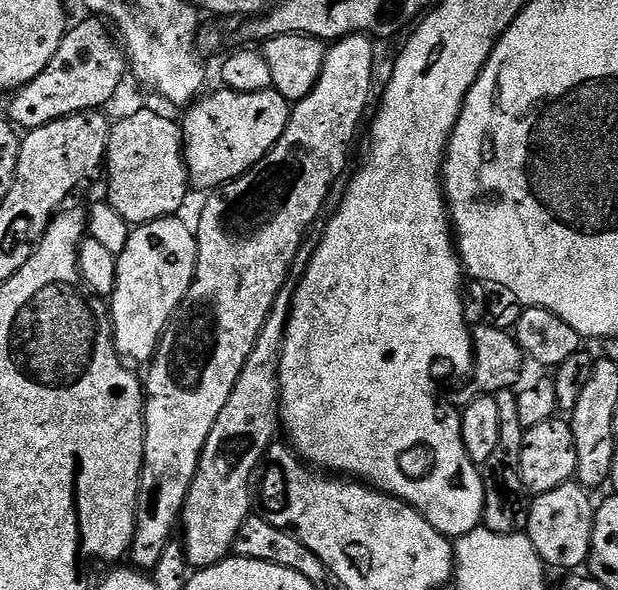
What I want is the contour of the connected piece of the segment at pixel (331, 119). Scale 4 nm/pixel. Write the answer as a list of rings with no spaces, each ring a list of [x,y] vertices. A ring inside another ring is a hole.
[[[348,34],[346,38],[338,38],[325,51],[325,63],[323,72],[319,72],[319,80],[309,95],[292,107],[289,115],[289,123],[279,136],[279,140],[259,160],[253,167],[240,174],[235,180],[227,184],[218,186],[216,190],[208,195],[205,207],[201,210],[201,219],[195,222],[195,233],[197,236],[197,277],[193,279],[191,288],[187,292],[184,300],[179,304],[179,308],[173,314],[173,318],[167,324],[167,328],[161,334],[161,341],[157,344],[157,353],[153,355],[152,362],[148,363],[149,379],[146,377],[143,382],[143,393],[145,395],[145,447],[143,448],[143,464],[141,465],[141,487],[137,493],[137,519],[135,520],[135,532],[133,533],[133,543],[129,545],[127,555],[128,561],[136,569],[142,572],[151,572],[155,564],[159,564],[159,559],[163,557],[163,548],[167,548],[175,531],[179,526],[181,509],[185,507],[187,492],[193,483],[193,477],[197,471],[197,465],[201,459],[203,448],[207,444],[207,436],[211,436],[211,428],[215,428],[215,420],[219,420],[219,412],[223,412],[223,404],[227,404],[227,399],[231,397],[231,392],[235,388],[235,380],[239,380],[239,372],[243,372],[243,364],[247,364],[247,356],[251,356],[251,348],[255,348],[255,340],[259,336],[259,328],[263,328],[263,320],[267,320],[267,312],[271,310],[271,304],[275,302],[275,296],[279,294],[282,287],[287,284],[285,277],[290,277],[293,261],[297,254],[303,248],[301,242],[305,238],[305,233],[309,230],[309,225],[316,220],[329,196],[333,185],[337,182],[337,177],[345,170],[345,161],[349,158],[349,145],[353,142],[353,137],[357,134],[357,129],[361,126],[361,117],[365,114],[365,109],[369,106],[369,97],[373,94],[373,42],[372,37],[364,34]]]

